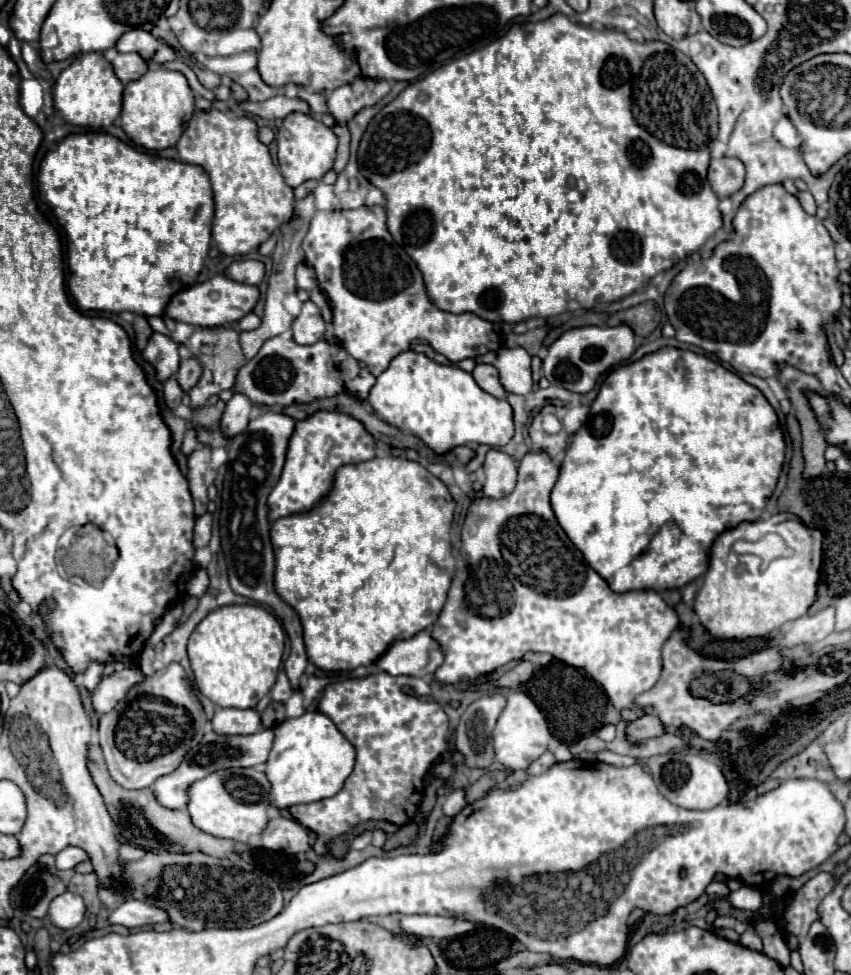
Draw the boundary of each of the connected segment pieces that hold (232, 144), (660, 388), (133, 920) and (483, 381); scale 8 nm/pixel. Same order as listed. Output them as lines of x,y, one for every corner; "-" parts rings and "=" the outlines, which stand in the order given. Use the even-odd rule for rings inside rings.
195,111
193,119
185,127
177,153
183,163
199,165
207,171
215,193
215,219
213,219
213,241
225,255
247,255
263,241
267,241
277,229
295,219
293,189
287,185
279,169
273,165
267,145
257,139
257,125
249,117
231,117
221,111
=
663,347
607,375
607,379
599,389
597,399
591,405
591,417
571,437
571,445
561,463
559,479
551,491
551,507
567,537
575,543
575,547
579,547
587,563
609,583
613,591
625,593
633,589
659,591
669,587
683,587
707,571
709,551
717,535
721,535
731,527
737,527
741,521
759,519
761,511
767,505
767,499
775,491
783,461
785,461
785,437
779,427
777,413
757,387
745,383
739,375
727,371
725,367
703,355
697,355
693,351
681,351
675,347
=
129,899
127,903
123,903
115,911
111,911
109,921
125,925
129,929
135,929
135,927
143,927
143,925
165,923
165,921
169,921
169,915
161,907
149,905
139,899
=
479,363
479,365
473,369
471,375
475,377
477,385
479,385
483,391
491,393
493,397
499,397
499,399
501,399
501,397
507,395
507,391
505,391
503,385
499,383
499,371
497,371
493,365

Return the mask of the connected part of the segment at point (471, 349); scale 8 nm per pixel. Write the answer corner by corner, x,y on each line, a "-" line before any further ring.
359,207
353,211
317,211
301,249
305,253
305,263
313,265
319,287
325,291
333,307
333,335
343,345
343,349
353,359
365,363
375,377
389,367
395,355
409,349
411,339
427,341
451,363
467,357
479,359
491,351
501,349
501,337
495,333
489,321
477,317
475,313
453,315
435,307
425,291
425,283
415,261
393,241
391,233
387,231
383,207

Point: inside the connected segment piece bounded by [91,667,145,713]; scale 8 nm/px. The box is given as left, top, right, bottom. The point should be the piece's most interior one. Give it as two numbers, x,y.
115,689

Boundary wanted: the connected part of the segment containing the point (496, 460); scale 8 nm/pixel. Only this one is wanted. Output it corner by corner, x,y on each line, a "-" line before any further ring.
491,449
485,457
485,483
483,483
483,495
499,499
503,495
509,495
515,489
517,483
517,461
497,449

